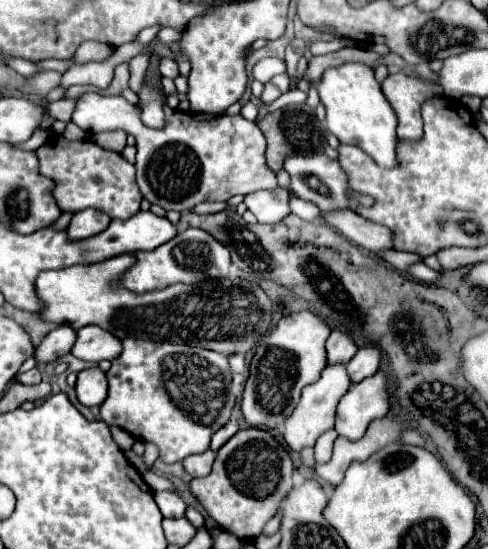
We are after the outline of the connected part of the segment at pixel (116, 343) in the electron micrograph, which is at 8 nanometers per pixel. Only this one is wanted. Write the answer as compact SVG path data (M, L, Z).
M87 325L77 331L77 341L71 349L71 355L75 355L81 361L103 361L103 359L115 359L121 353L121 341L115 339L111 333Z

